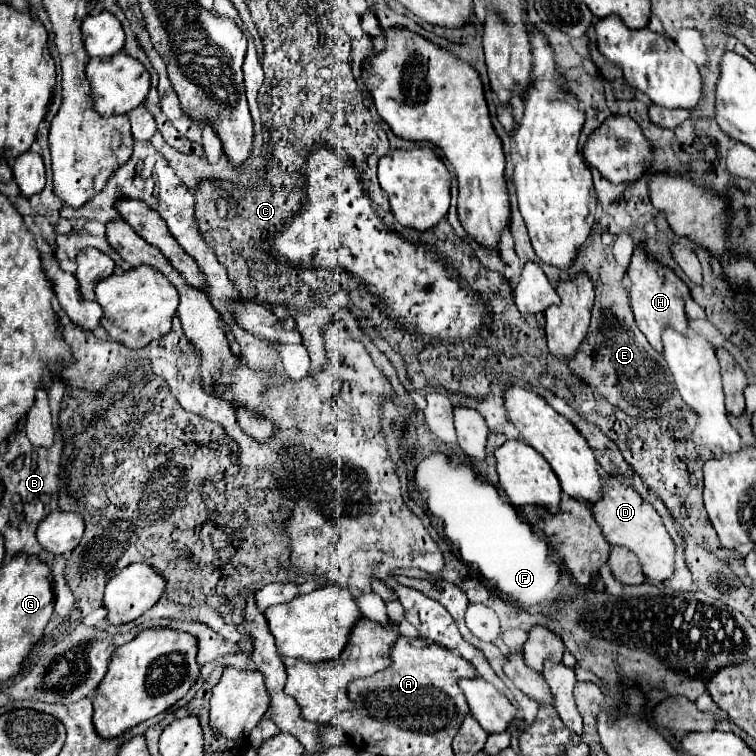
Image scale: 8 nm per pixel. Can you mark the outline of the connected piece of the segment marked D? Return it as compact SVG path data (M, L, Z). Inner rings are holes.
M608 477L602 483L602 495L596 503L592 503L592 515L600 523L602 533L610 545L622 545L628 547L642 565L642 571L646 577L664 581L674 573L674 543L662 525L660 515L654 511L654 507L640 497L638 491L634 491L630 485L622 483L616 477Z

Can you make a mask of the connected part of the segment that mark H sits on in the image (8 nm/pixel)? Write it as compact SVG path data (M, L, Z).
M636 247L634 249L632 261L628 265L628 275L632 279L630 303L632 303L632 309L634 309L636 325L646 335L650 345L658 353L662 353L662 339L660 339L660 335L662 335L666 325L676 327L676 331L688 331L688 319L686 319L684 303L690 297L690 291L682 283L682 279L676 277L676 273L670 267L664 267L662 263L648 259L644 247Z

